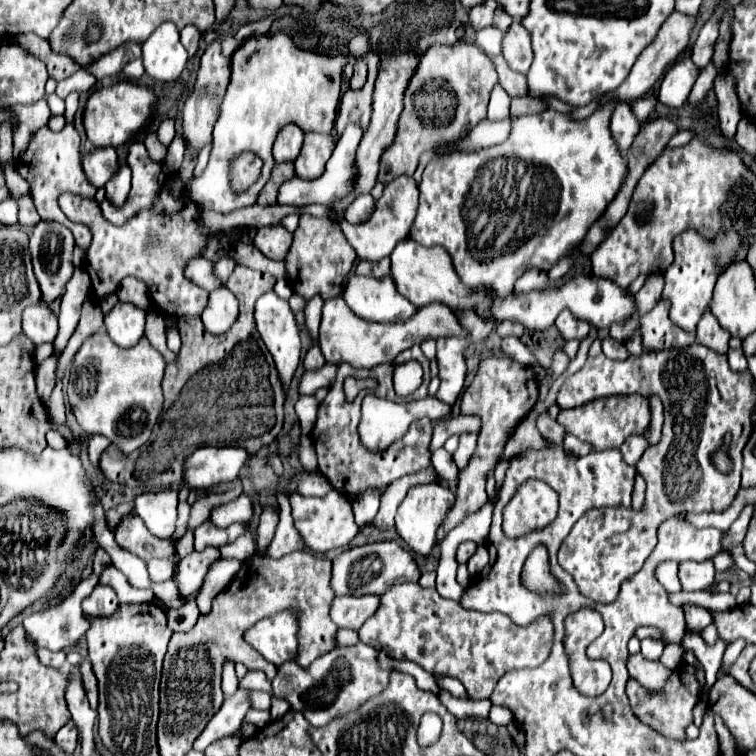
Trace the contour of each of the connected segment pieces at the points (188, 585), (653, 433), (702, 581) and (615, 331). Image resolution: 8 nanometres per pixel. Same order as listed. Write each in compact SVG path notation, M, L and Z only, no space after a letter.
M209 546L203 551L192 551L192 554L184 556L178 566L178 590L182 596L190 596L192 592L198 592L204 584L204 578L214 562L220 560L220 552L217 548Z
M656 396L650 398L650 411L650 434L644 434L644 438L646 440L660 440L660 428L664 422L664 406L660 400L656 400Z
M686 560L686 562L680 562L678 576L686 592L706 590L710 584L714 584L714 564L712 560L704 560L704 562Z
M638 316L628 318L622 326L618 326L618 322L614 322L614 326L610 326L610 336L614 340L618 340L618 342L624 342L624 340L628 340L632 336L632 332L634 332L636 326L638 326Z

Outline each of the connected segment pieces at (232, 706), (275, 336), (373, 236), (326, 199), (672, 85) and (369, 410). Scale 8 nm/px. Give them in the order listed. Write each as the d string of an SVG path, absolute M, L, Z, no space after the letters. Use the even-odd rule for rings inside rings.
M238 690L236 694L232 694L232 698L224 698L224 704L218 710L218 714L214 714L214 718L208 722L204 732L196 738L194 750L204 752L206 746L210 746L212 742L232 736L240 728L244 714L248 710L250 710L250 702L246 690Z
M266 292L262 298L258 298L258 302L254 306L254 320L256 320L256 328L258 328L260 338L264 340L266 348L270 350L270 354L274 358L280 380L288 388L290 378L292 378L292 374L298 366L298 360L300 360L300 334L298 334L298 326L296 326L296 320L294 320L294 314L292 314L288 302L280 300L274 292Z
M398 176L384 188L384 194L376 202L376 210L368 222L364 222L364 224L342 222L340 228L342 228L344 236L348 238L348 242L354 246L358 258L374 262L374 260L388 258L392 254L394 246L400 240L408 238L416 210L418 210L418 184L416 184L416 180L412 176Z
M346 126L344 134L340 136L334 154L330 156L328 164L326 164L326 172L318 178L318 180L302 180L302 178L292 178L288 182L284 182L280 186L280 194L278 194L278 204L282 206L294 206L294 208L302 208L302 206L310 206L310 204L324 204L328 206L334 198L342 198L346 196L352 188L354 188L354 152L356 146L362 138L362 128L360 126Z
M690 58L682 60L678 64L672 64L660 84L658 102L664 106L670 106L670 108L684 106L696 78L698 78L698 72L700 70L694 66L694 62L690 62Z
M368 394L362 400L362 420L360 420L360 428L358 428L360 440L370 450L384 450L388 444L392 444L394 440L402 438L402 434L406 434L410 422L424 418L424 416L430 418L430 420L440 420L440 418L446 418L448 414L450 414L450 406L440 402L434 396L428 396L424 400L412 400L412 402L406 402L406 404L396 404L396 402L390 402L390 400L376 398L374 394Z

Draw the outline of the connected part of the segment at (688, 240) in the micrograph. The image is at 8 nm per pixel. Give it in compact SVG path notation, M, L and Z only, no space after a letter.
M686 230L674 240L674 264L664 274L664 292L662 298L670 300L670 320L682 330L694 334L696 324L702 312L708 308L712 298L712 288L716 284L718 272L734 262L734 254L738 250L738 234L730 232L716 242L706 242L698 232Z

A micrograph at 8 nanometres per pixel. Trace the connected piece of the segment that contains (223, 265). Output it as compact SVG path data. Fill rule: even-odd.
M224 256L219 259L214 265L214 272L220 276L220 279L224 284L227 282L230 274L236 266L235 260L230 256Z

